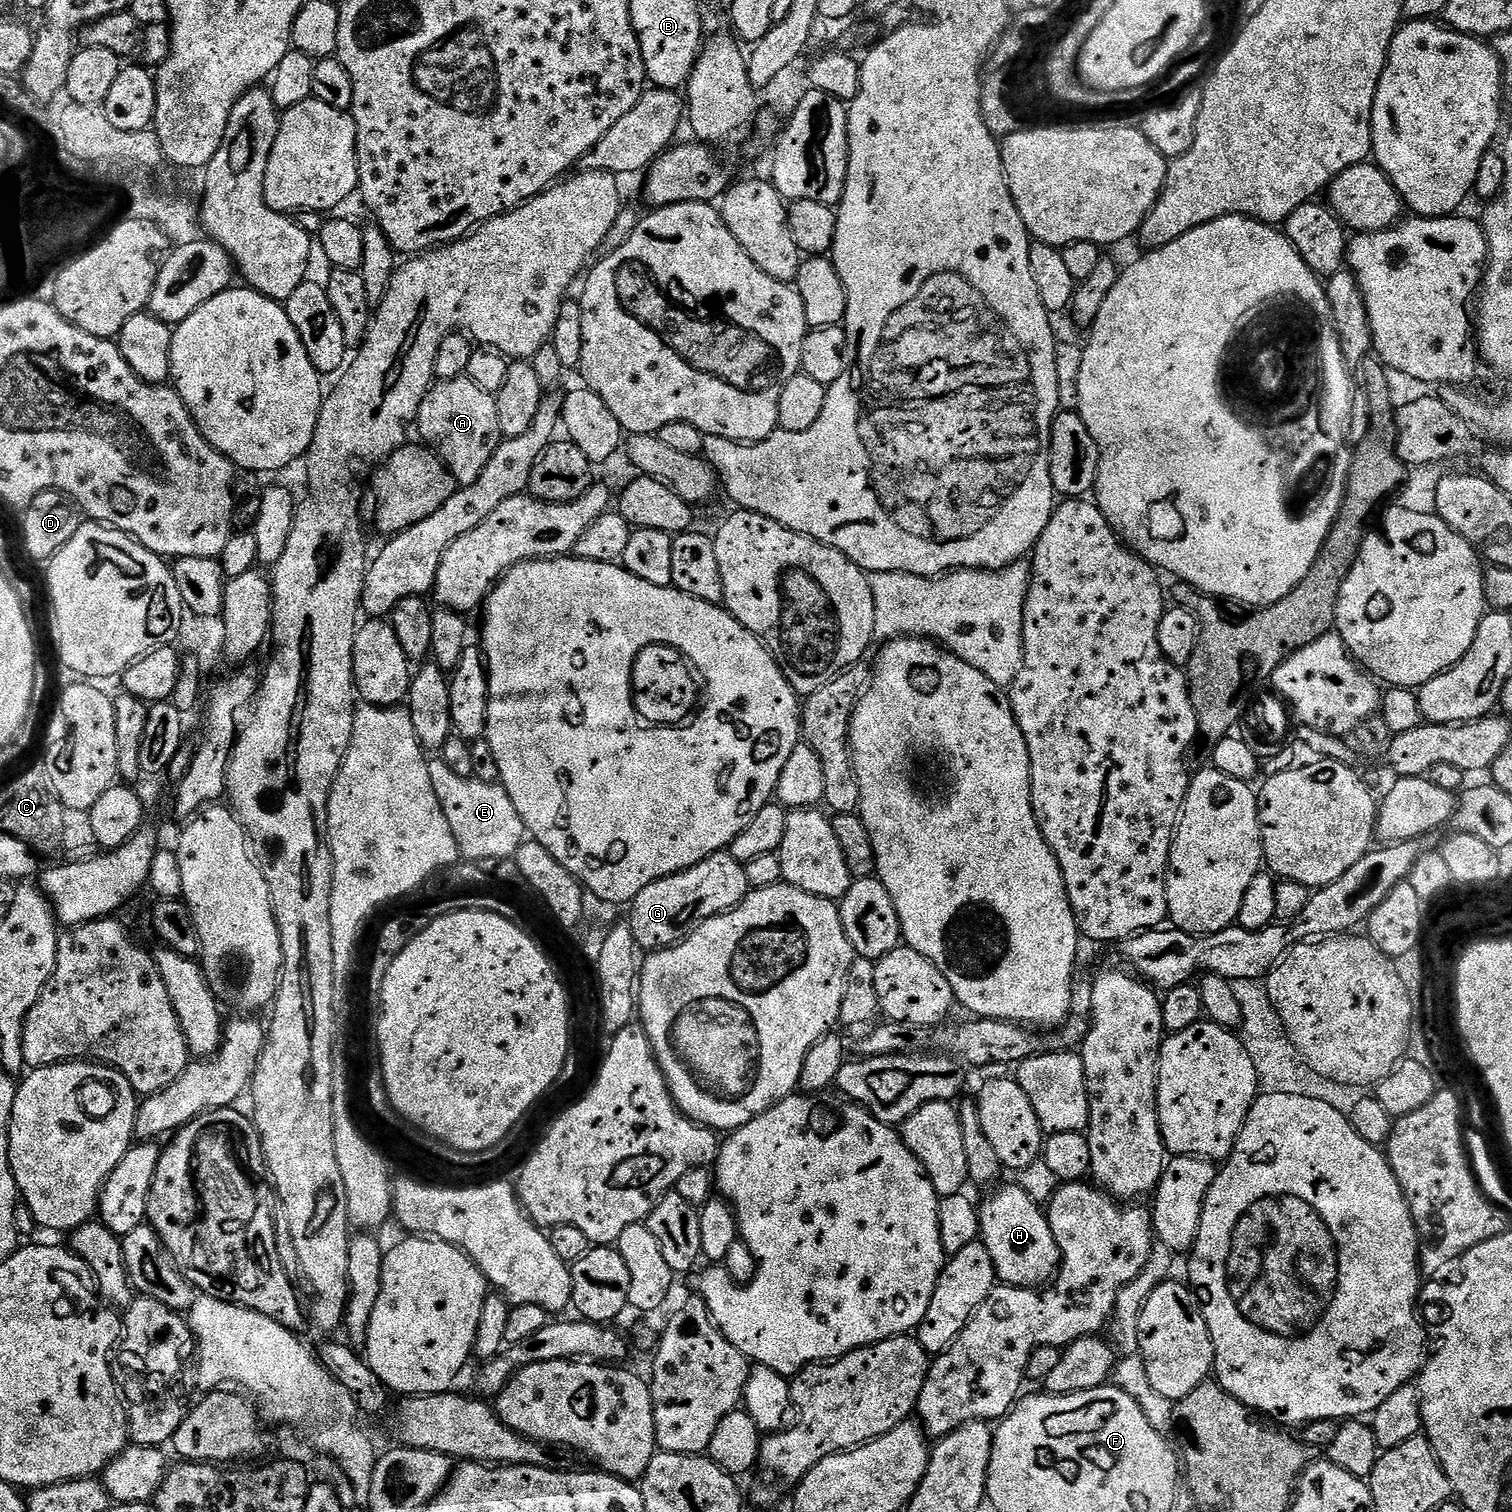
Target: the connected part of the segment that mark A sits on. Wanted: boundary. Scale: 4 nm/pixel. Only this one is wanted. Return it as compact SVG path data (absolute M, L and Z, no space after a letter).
M467 375L433 383L426 398L422 398L414 428L420 431L419 439L444 463L460 488L479 478L502 442L495 395L482 390L482 386L474 386Z

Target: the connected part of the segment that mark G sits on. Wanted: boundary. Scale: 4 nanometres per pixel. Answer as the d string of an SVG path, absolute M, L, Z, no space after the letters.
M728 850L715 852L710 858L698 862L686 870L675 872L666 878L658 878L658 882L650 882L650 886L646 886L646 890L642 890L642 894L635 896L630 905L630 911L632 911L630 923L637 949L659 950L680 943L693 928L698 927L702 922L723 912L728 912L731 908L737 908L747 898L749 891L744 866L738 863Z

